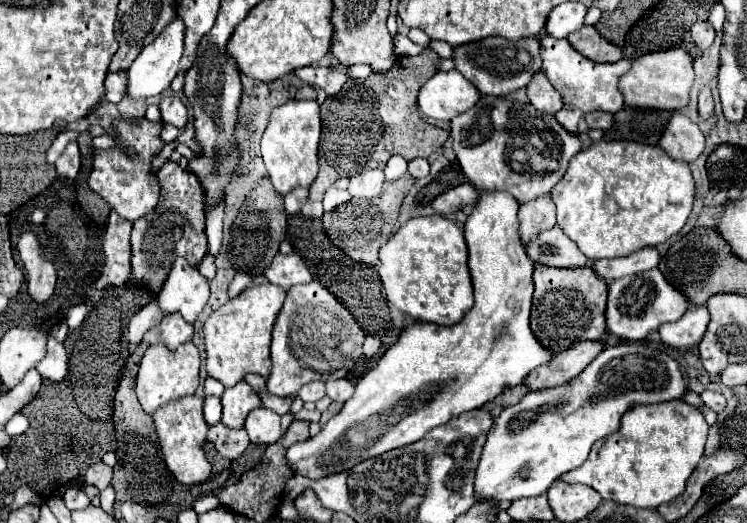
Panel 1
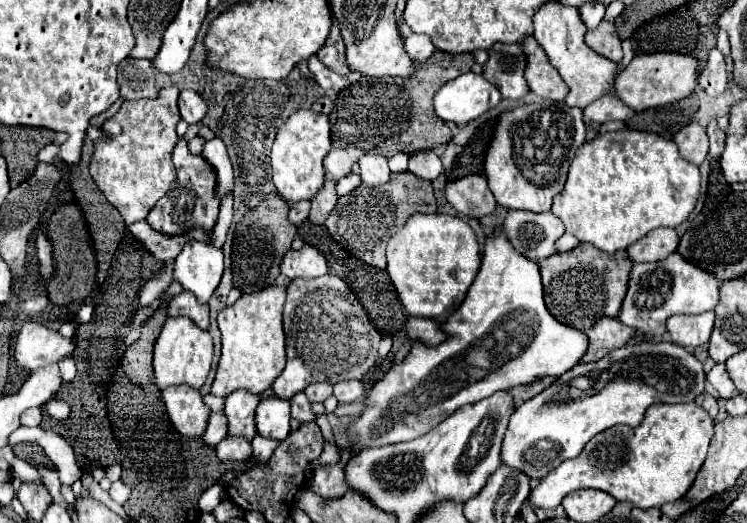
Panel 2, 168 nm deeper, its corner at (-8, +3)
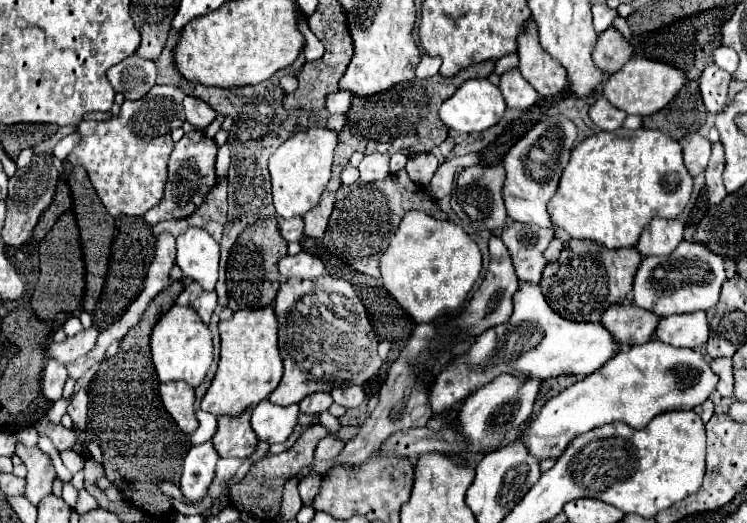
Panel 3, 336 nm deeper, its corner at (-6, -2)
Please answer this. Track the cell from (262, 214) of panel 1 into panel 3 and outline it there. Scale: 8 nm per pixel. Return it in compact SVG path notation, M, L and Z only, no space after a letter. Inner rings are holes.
M268 218L256 224L250 224L232 246L228 268L226 268L226 286L228 286L228 308L232 312L246 308L264 308L270 306L276 298L280 286L278 260L286 256L288 242L278 232L276 218Z

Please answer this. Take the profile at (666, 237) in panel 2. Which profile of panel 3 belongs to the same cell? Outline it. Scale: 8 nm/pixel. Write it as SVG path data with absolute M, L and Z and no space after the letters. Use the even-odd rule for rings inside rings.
M654 218L640 234L638 252L642 256L668 256L682 242L684 224L672 218Z

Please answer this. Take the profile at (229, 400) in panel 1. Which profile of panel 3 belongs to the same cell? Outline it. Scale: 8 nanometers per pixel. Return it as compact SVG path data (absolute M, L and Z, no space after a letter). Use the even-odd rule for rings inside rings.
M248 408L236 420L226 418L226 416L218 418L218 432L212 438L212 442L220 458L242 458L244 460L254 454L258 436L254 434L250 426L250 412L252 408Z

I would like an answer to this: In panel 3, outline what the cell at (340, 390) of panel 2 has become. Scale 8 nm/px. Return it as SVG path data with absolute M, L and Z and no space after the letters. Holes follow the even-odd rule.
M346 386L346 388L338 388L338 390L332 390L330 392L334 402L344 406L344 408L358 408L366 394L364 394L364 388L362 386Z

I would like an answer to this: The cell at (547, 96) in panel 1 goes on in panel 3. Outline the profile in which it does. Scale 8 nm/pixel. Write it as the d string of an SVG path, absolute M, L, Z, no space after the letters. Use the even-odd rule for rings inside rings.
M528 20L528 26L518 34L518 70L522 76L536 88L536 92L544 98L556 96L566 86L566 68L560 62L554 62L538 40L538 28L534 20Z

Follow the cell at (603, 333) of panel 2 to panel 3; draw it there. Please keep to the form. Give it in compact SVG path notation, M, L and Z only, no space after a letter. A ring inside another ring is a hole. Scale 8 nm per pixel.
M628 302L622 306L610 306L610 310L602 314L602 324L612 332L614 338L618 338L620 344L634 346L652 338L658 316L650 314L648 310L638 310L634 302Z

